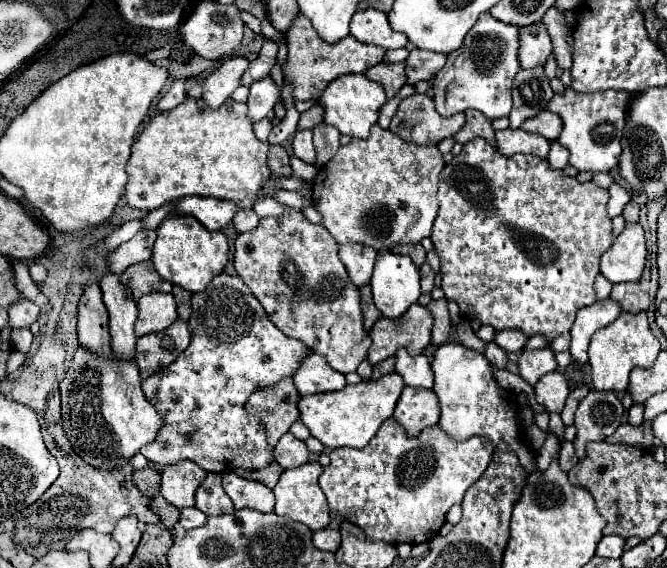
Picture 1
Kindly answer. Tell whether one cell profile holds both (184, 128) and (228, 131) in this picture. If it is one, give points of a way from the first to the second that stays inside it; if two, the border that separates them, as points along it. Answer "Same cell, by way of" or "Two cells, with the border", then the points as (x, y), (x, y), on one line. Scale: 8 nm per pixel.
Same cell, by way of (210, 128)

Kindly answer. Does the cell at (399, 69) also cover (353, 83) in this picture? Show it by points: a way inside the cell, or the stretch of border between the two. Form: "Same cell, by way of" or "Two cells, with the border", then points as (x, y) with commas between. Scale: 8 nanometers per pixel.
Two cells, with the border (365, 74), (365, 76), (367, 76), (369, 80), (372, 80), (373, 82), (378, 82), (379, 84), (381, 84), (381, 86), (383, 86), (388, 100)

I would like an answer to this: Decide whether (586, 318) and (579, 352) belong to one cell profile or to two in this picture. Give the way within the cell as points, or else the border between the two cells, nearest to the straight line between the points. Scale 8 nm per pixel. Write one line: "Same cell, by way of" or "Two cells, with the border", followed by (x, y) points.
Same cell, by way of (583, 334)

